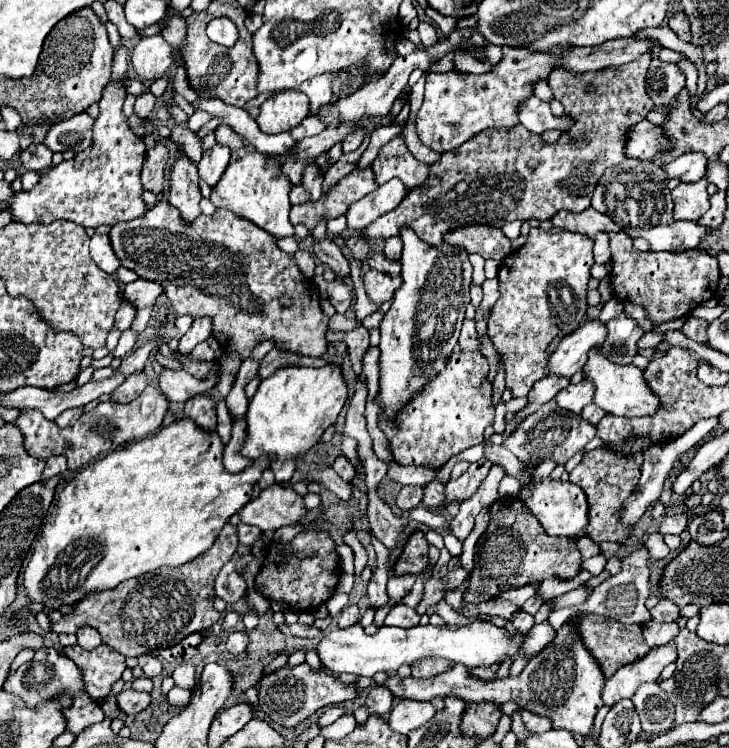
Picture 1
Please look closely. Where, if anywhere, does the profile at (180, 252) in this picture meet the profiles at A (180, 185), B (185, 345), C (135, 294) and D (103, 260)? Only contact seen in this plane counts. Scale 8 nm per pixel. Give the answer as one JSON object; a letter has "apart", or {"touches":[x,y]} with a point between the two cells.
{"A":{"touches":[180,215]},"B":{"touches":[211,319]},"C":{"touches":[154,280]},"D":{"touches":[113,250]}}

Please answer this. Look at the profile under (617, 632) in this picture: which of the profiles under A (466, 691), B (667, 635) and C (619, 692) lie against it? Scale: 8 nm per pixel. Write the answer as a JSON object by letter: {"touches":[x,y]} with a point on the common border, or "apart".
{"A":{"touches":[588,648]},"B":{"touches":[644,637]},"C":{"touches":[628,663]}}

